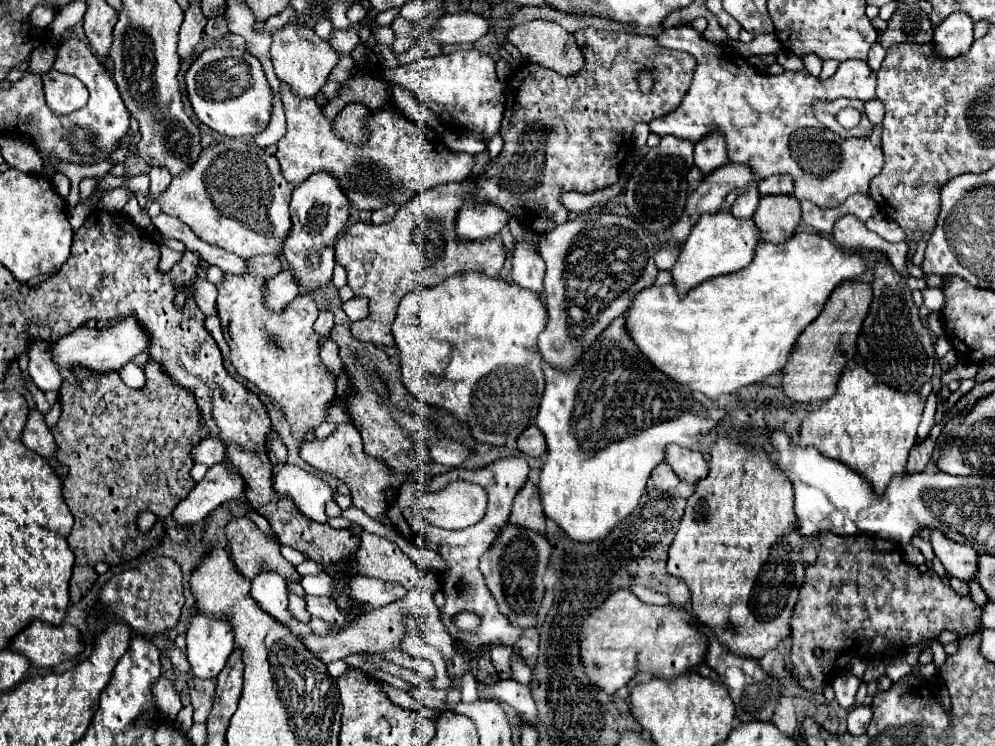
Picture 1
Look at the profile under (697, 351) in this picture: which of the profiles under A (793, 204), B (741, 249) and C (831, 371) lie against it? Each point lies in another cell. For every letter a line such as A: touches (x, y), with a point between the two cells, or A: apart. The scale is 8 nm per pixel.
A: touches (781, 242)
B: touches (717, 275)
C: touches (814, 320)

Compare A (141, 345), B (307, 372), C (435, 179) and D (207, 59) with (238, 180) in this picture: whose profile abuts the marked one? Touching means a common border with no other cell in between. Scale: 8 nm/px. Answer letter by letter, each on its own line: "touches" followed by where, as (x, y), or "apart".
A: apart
B: touches (261, 254)
C: touches (281, 173)
D: touches (240, 137)

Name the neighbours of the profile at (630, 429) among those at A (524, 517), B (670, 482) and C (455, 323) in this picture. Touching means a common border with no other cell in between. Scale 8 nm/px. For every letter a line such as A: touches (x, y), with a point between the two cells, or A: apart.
A: touches (540, 502)
B: touches (651, 473)
C: touches (542, 394)

